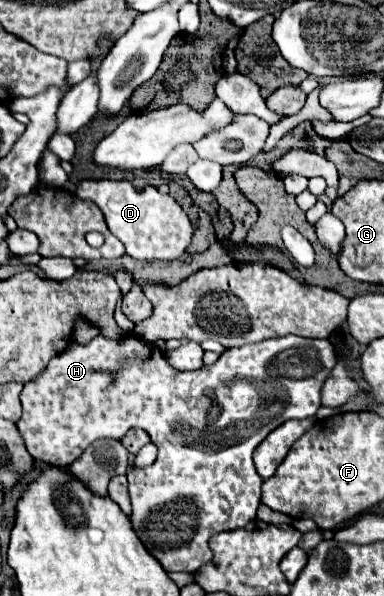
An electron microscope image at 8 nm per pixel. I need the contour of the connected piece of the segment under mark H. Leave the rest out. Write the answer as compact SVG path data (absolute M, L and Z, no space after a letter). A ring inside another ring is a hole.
M98 334L90 344L72 342L62 354L58 354L56 358L52 358L52 362L48 362L48 366L40 372L40 376L36 376L32 382L24 384L24 390L20 394L24 412L22 412L22 418L16 426L18 426L18 432L24 440L24 444L26 444L26 450L32 454L32 458L42 460L42 462L53 466L66 467L71 465L94 440L121 440L130 428L146 430L150 434L152 442L158 448L158 460L152 466L132 468L128 472L128 484L130 484L128 490L130 490L130 498L132 498L132 516L130 516L130 520L132 520L132 526L134 526L136 534L140 536L140 540L148 548L148 552L152 556L156 556L156 560L160 560L160 564L164 566L166 572L190 572L190 574L194 574L200 566L204 566L206 562L212 560L212 552L208 550L208 538L212 534L218 534L218 532L224 532L224 530L234 530L234 528L244 528L250 520L256 518L262 478L256 474L256 468L252 464L254 448L274 428L278 428L286 420L302 420L302 418L312 418L316 414L316 410L320 408L322 384L328 378L328 374L332 372L334 364L336 364L336 354L334 354L334 346L330 344L330 340L314 340L314 338L302 338L302 336L282 336L282 338L274 338L274 340L248 344L248 346L242 346L242 348L228 348L212 366L204 366L196 372L178 372L176 368L172 368L166 362L162 350L152 342L144 342L142 338L136 338L134 334L124 336L124 338L108 338L108 336ZM170 502L174 502L174 508L162 508Z

